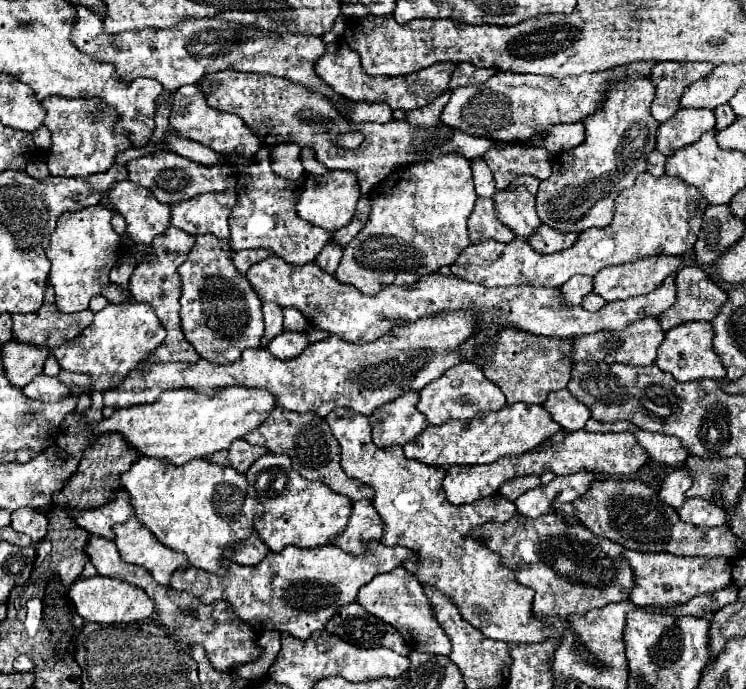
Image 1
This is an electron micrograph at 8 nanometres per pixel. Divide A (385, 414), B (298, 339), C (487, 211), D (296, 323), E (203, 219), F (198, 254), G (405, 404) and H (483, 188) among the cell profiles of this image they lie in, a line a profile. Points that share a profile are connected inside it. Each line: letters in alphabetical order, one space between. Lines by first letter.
A G
B
C
D
E
F
H

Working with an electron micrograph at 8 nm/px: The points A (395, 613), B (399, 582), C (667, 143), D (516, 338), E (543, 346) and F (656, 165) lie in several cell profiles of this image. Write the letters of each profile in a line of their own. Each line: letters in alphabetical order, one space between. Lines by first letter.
A B
C
D E
F

